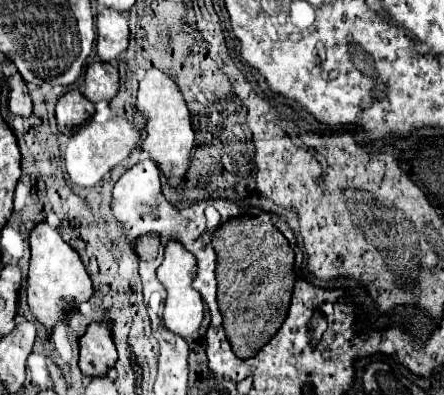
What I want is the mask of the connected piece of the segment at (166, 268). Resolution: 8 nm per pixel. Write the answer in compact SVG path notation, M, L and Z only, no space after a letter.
M167 241L165 259L163 259L161 267L157 269L157 277L167 289L167 303L165 303L165 315L163 315L167 329L181 337L195 335L201 327L203 309L205 309L201 293L191 287L193 277L195 277L195 257L179 241Z

